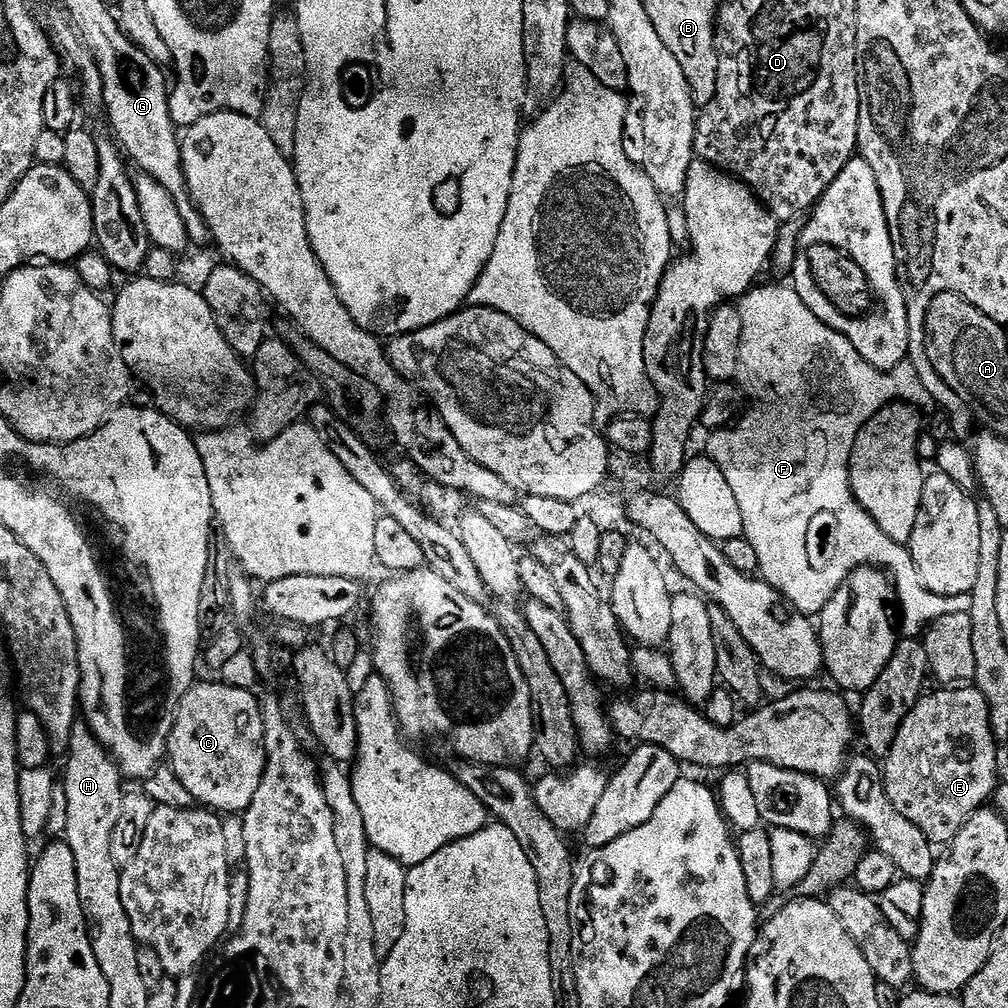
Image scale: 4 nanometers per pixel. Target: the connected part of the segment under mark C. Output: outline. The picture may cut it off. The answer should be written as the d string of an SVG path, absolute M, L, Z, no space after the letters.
M219 682L200 683L193 683L176 708L166 760L197 805L220 814L243 814L264 773L262 704L255 691Z

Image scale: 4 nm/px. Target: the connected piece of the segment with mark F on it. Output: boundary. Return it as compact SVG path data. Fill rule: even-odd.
M772 283L776 284L768 284L765 288L754 286L738 300L738 311L742 318L742 346L738 354L736 374L739 387L747 395L749 392L756 401L753 402L749 412L747 409L743 413L742 419L735 426L713 431L709 435L712 437L708 440L706 455L715 462L718 470L722 470L722 474L726 474L726 482L730 482L731 488L734 489L734 498L738 498L738 507L742 510L742 522L744 523L743 536L748 539L750 546L754 546L754 550L758 554L759 575L774 590L782 593L784 599L792 607L797 608L803 616L815 617L826 606L826 602L830 602L830 598L834 598L834 594L842 586L842 582L846 582L846 578L855 568L870 567L887 570L896 586L898 608L904 611L904 628L908 631L905 633L912 638L919 637L926 628L925 621L920 621L924 616L924 599L926 599L924 583L920 580L918 570L914 566L914 558L907 547L894 542L894 538L890 538L887 534L882 534L882 526L878 526L878 522L874 522L874 518L870 518L870 514L866 514L866 510L862 510L862 506L854 498L852 483L850 482L850 458L854 450L856 435L862 430L862 426L866 426L866 422L870 418L874 418L874 414L878 414L878 410L897 402L907 402L913 406L927 405L929 398L926 386L922 386L914 366L907 362L889 372L883 372L870 366L870 362L866 362L866 358L862 358L862 354L858 354L858 350L854 350L852 343L842 333L835 332L833 328L826 326L826 322L822 322L822 318L818 318L814 314L814 310L810 310L810 306L806 306L806 302L802 302L802 298L796 293L795 287L783 288L780 285L783 283Z

